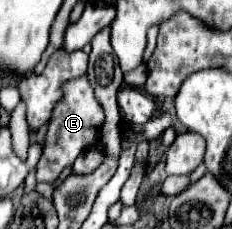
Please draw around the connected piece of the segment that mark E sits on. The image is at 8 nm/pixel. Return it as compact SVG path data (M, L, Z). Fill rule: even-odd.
M79 77L79 79L65 83L63 93L65 93L65 97L55 107L53 119L49 123L45 149L43 149L43 155L37 165L37 181L53 183L59 177L59 173L75 161L77 155L81 155L89 145L97 143L97 139L101 137L101 125L103 125L105 113L103 113L103 107L97 103L87 77Z

